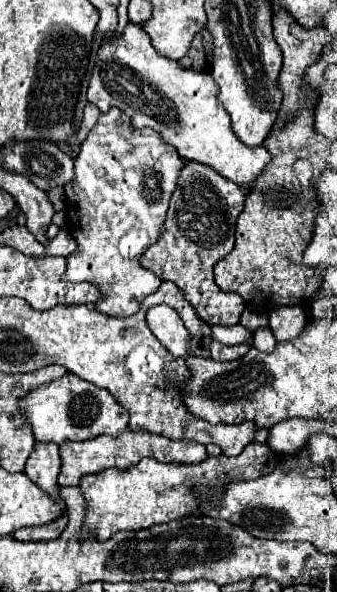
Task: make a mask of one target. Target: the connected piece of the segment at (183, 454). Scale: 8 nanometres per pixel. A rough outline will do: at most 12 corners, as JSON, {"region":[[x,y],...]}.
{"region":[[150,431],[60,445],[58,485],[138,459],[200,463],[206,447]]}

